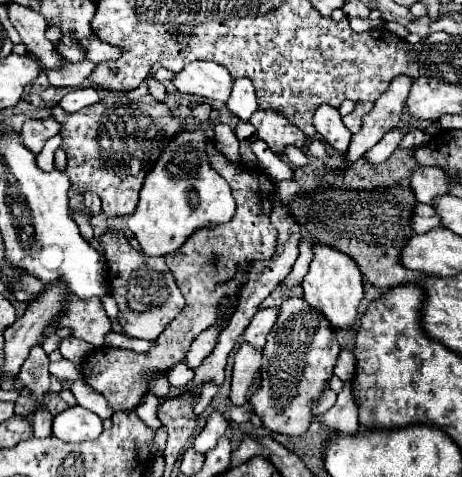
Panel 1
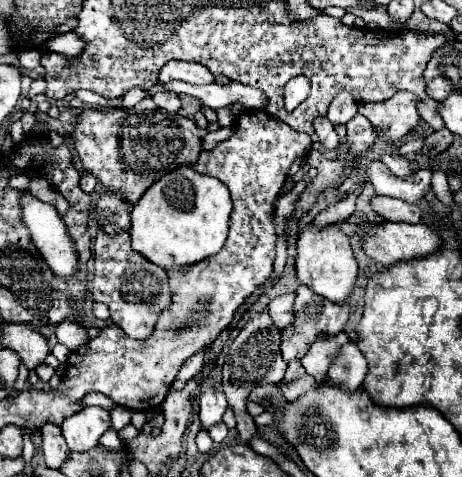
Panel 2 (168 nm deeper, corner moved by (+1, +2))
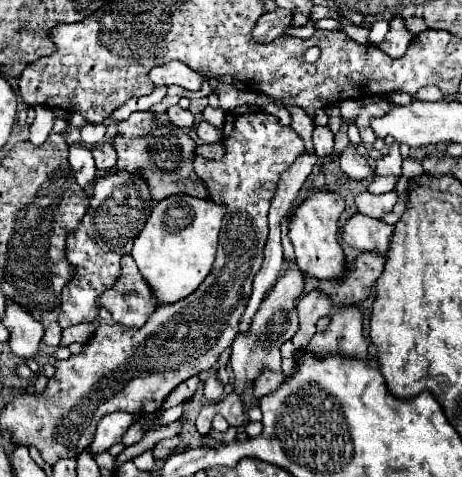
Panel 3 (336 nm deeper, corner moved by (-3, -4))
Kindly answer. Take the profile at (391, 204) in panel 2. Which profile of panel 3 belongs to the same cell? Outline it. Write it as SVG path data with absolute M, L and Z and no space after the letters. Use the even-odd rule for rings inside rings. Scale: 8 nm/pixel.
M395 189L388 194L380 194L380 196L374 196L370 192L362 192L362 194L354 196L358 212L366 214L366 216L372 216L372 218L380 218L382 214L391 212L397 201L398 193Z

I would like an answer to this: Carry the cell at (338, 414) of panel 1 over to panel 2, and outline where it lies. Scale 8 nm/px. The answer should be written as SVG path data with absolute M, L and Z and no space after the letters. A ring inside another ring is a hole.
M350 342L340 350L338 358L328 370L328 382L330 386L336 386L340 390L358 392L366 372L368 372L368 364L364 354L358 350L354 342Z

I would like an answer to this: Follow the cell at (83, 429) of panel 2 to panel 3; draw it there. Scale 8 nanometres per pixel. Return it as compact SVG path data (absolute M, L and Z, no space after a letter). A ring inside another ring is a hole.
M112 412L112 414L106 414L98 428L96 428L96 434L94 434L94 440L90 444L90 452L92 454L98 454L98 452L104 452L108 450L110 446L118 444L124 436L124 432L136 422L140 420L138 414L128 414L128 412Z

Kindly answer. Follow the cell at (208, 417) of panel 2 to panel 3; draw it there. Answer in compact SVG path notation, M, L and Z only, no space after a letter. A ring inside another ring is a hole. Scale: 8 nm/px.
M210 374L204 380L204 396L216 398L216 396L222 396L222 392L224 392L224 384L218 380L218 374Z

